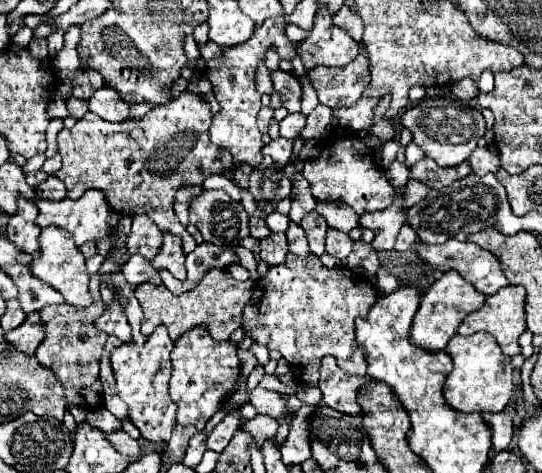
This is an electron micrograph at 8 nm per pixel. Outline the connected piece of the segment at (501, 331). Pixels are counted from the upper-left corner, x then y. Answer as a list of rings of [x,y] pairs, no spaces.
[[[507,285],[507,287],[499,289],[495,295],[487,297],[485,305],[479,311],[473,311],[471,315],[467,315],[463,319],[463,323],[459,325],[457,333],[459,335],[473,335],[477,331],[487,331],[497,339],[499,347],[503,349],[503,353],[507,357],[519,355],[521,347],[519,347],[517,339],[525,331],[525,309],[523,309],[523,303],[525,303],[525,289],[521,285]]]

